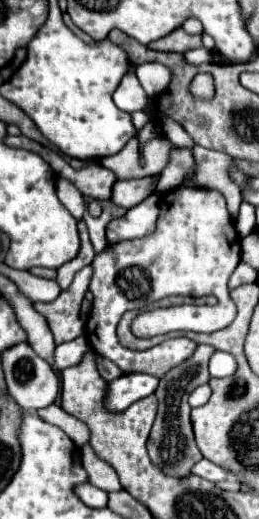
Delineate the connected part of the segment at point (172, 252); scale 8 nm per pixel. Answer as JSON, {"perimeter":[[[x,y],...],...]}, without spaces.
{"perimeter":[[[177,187],[161,197],[161,211],[155,231],[131,241],[121,241],[95,255],[91,267],[93,277],[89,291],[93,293],[93,307],[85,321],[85,339],[89,347],[119,365],[125,373],[151,373],[161,377],[167,369],[179,365],[195,351],[195,343],[187,337],[167,339],[147,351],[129,351],[117,341],[115,329],[123,313],[131,309],[145,309],[155,299],[171,295],[203,297],[214,295],[218,303],[231,299],[227,281],[239,263],[239,237],[229,217],[225,197],[215,189]]]}

